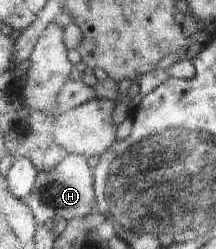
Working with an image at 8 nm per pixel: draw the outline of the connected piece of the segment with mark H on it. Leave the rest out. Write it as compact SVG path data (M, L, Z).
M68 154L51 173L38 172L32 192L24 201L31 209L35 223L44 224L54 217L68 222L88 215L96 205L92 175L92 162L77 154Z

